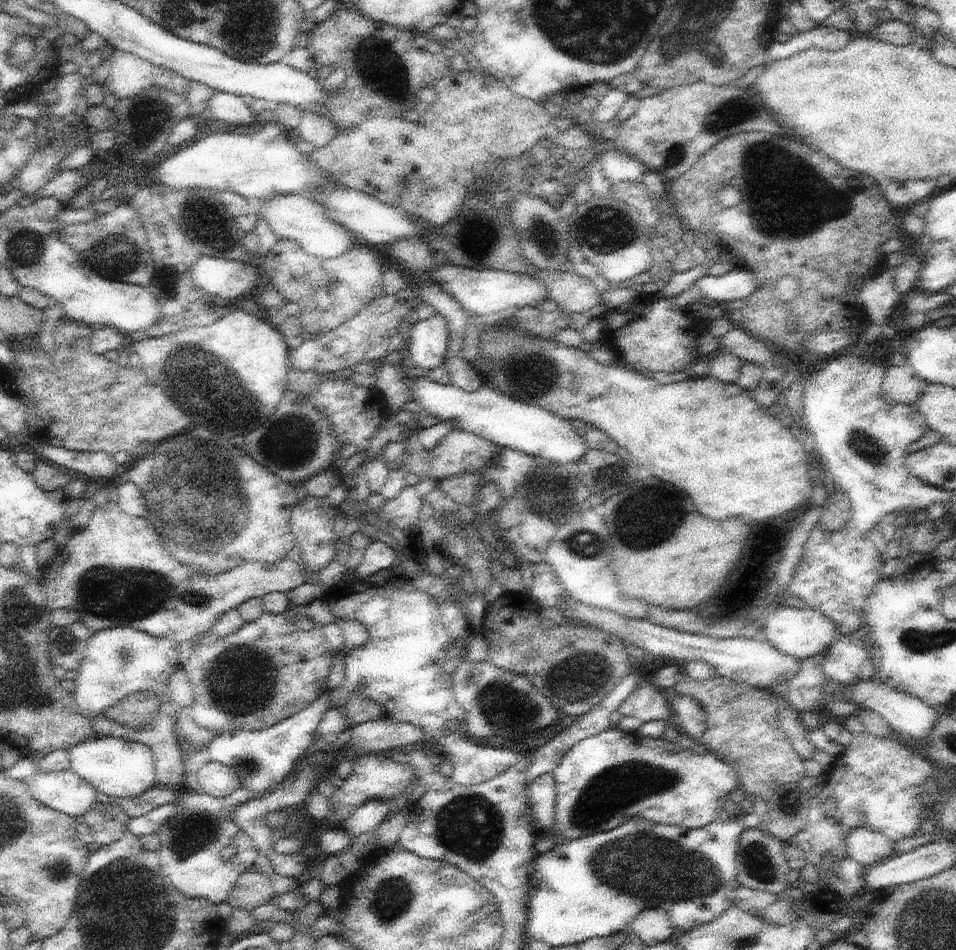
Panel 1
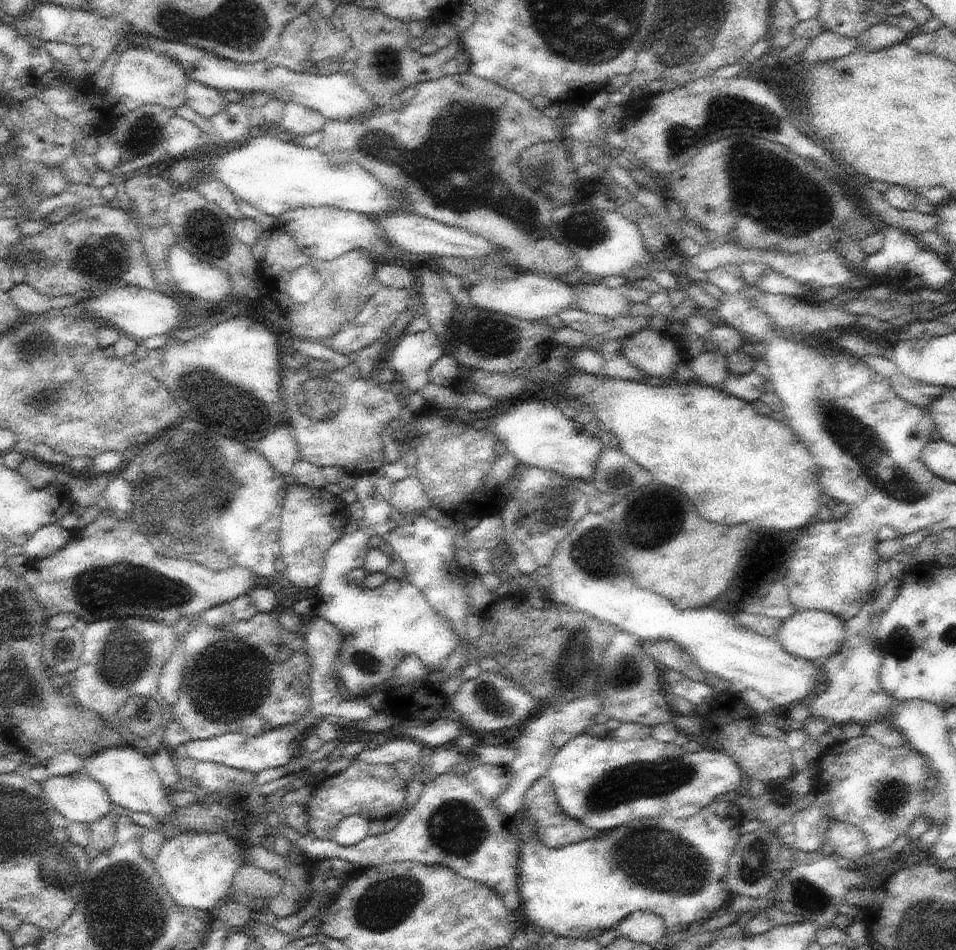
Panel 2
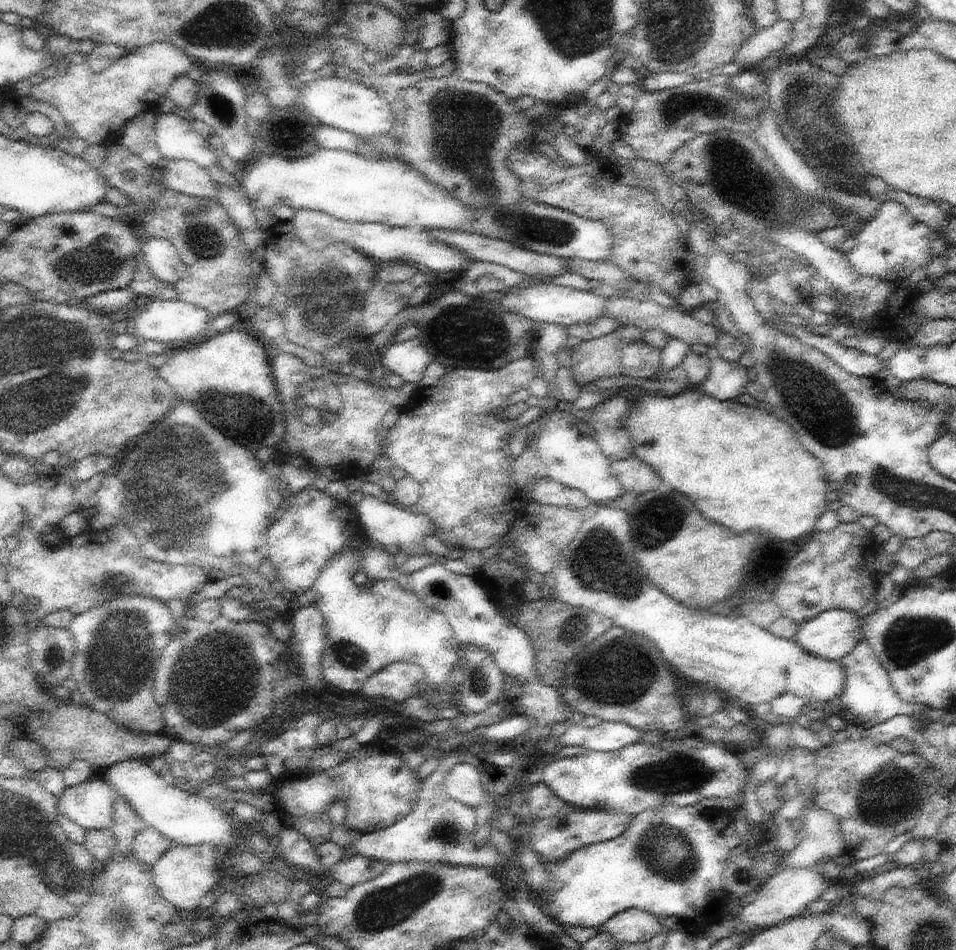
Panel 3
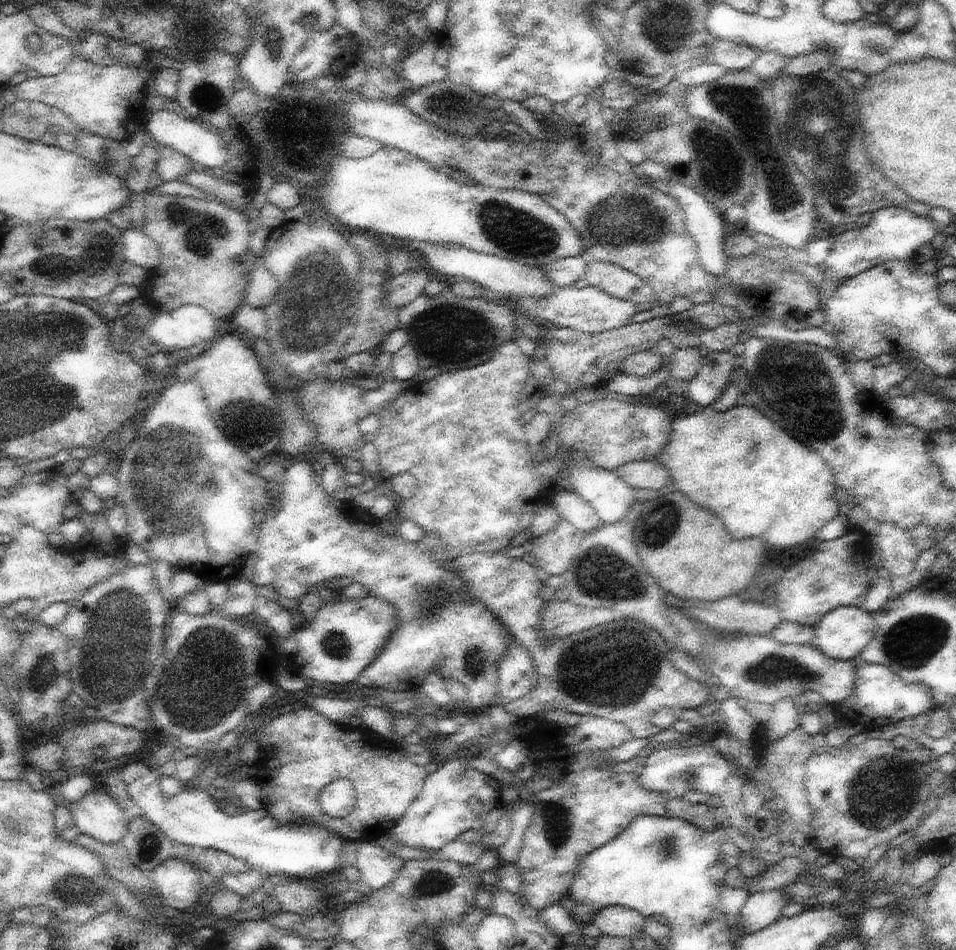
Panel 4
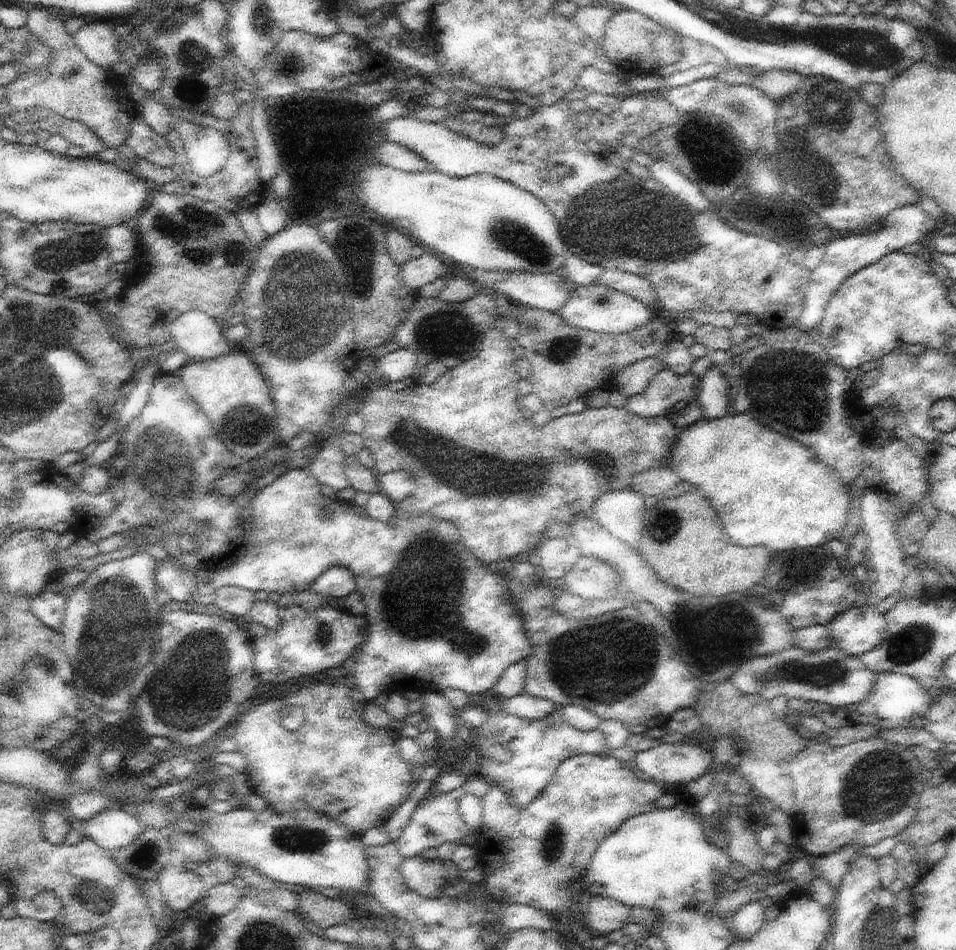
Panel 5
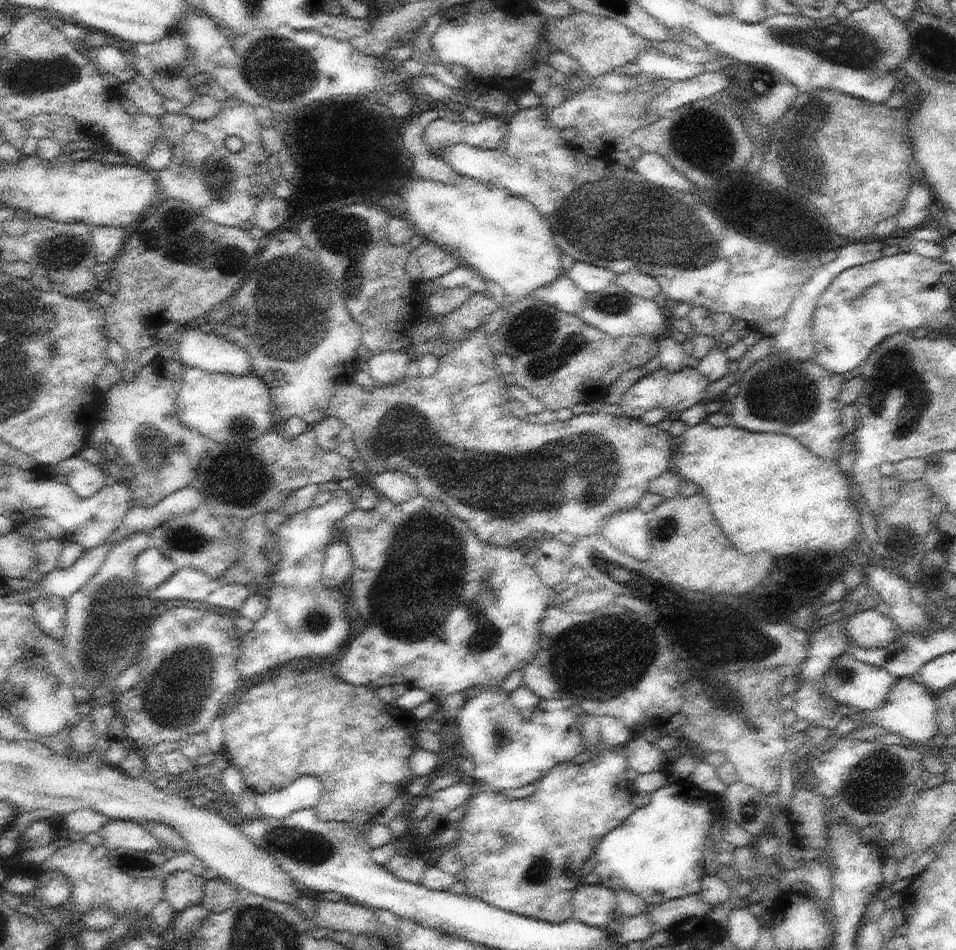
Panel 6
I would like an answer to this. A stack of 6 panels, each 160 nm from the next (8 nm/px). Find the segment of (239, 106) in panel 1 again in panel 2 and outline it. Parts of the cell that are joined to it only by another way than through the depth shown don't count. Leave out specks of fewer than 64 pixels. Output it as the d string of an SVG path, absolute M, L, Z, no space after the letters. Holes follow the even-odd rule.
M189 80L186 87L187 105L207 119L222 112L231 102L219 90Z

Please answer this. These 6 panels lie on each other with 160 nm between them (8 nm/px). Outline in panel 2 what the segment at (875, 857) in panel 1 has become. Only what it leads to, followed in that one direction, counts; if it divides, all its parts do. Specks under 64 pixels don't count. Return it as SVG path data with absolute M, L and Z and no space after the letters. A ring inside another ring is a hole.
M836 821L827 832L826 851L848 858L852 862L870 853L868 837L857 826Z

